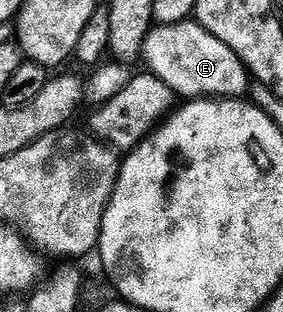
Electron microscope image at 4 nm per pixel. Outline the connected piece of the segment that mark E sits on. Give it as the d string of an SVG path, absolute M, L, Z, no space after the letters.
M195 21L175 23L169 27L160 27L148 32L142 52L143 62L148 62L147 70L157 75L163 83L170 85L170 89L177 96L188 101L195 101L205 97L215 97L220 101L236 101L247 96L250 91L250 72L234 52L225 43L215 37Z

